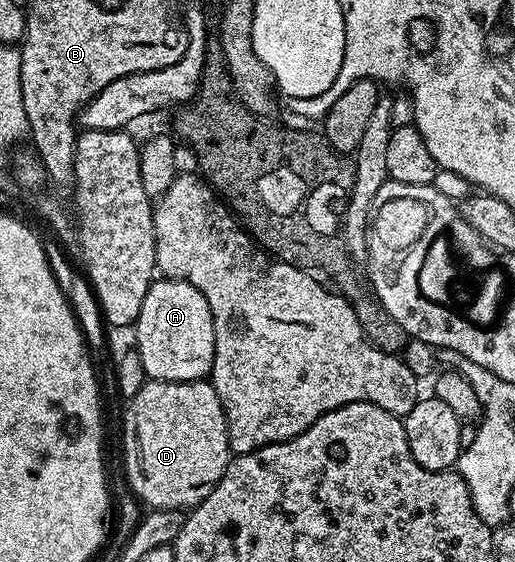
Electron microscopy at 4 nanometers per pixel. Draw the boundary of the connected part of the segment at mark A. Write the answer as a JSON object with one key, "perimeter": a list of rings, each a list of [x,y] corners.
{"perimeter":[[[171,279],[153,280],[150,291],[146,291],[146,299],[142,299],[142,311],[134,326],[137,345],[135,352],[142,359],[145,374],[153,381],[203,381],[211,374],[216,344],[214,343],[214,323],[210,315],[210,303],[206,303],[206,295],[185,281]]]}

